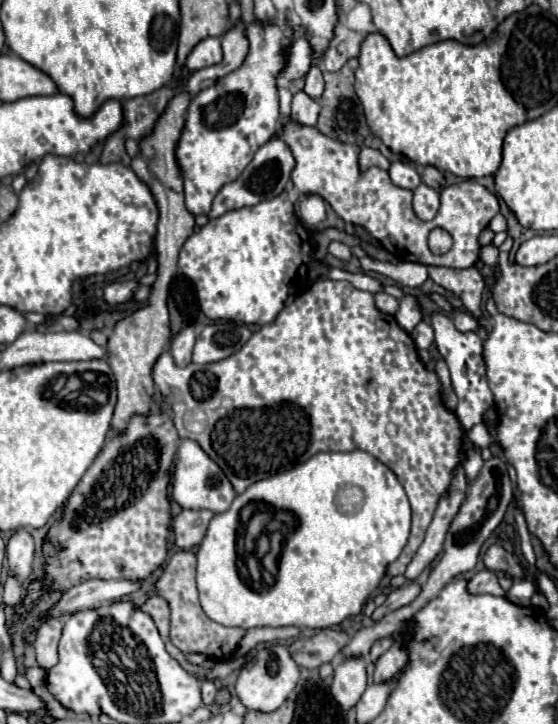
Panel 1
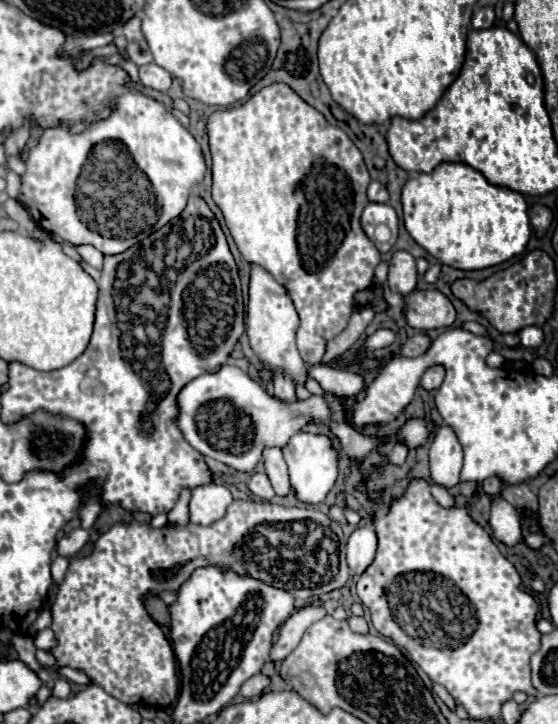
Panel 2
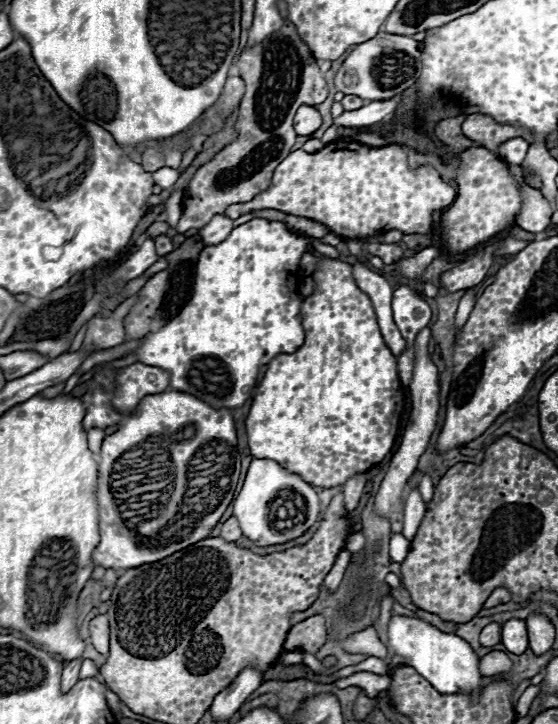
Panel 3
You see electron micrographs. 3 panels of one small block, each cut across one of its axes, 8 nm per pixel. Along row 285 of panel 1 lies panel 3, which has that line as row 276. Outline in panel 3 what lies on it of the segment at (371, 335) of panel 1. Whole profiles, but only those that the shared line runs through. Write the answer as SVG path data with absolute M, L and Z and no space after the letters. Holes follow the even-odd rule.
M322 256L314 280L318 290L304 298L302 304L306 340L296 352L280 354L268 364L252 400L245 429L252 458L274 460L310 486L328 490L342 488L346 480L370 470L392 450L404 410L404 388L398 380L396 356L382 340L372 302L352 280L352 266L338 258Z

